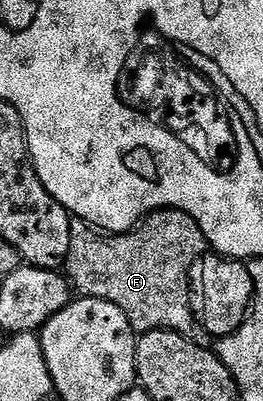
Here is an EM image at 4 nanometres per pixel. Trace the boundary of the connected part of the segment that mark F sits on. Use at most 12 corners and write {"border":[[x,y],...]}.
{"border":[[156,209],[122,235],[72,218],[65,275],[135,332],[194,336],[197,221]]}

